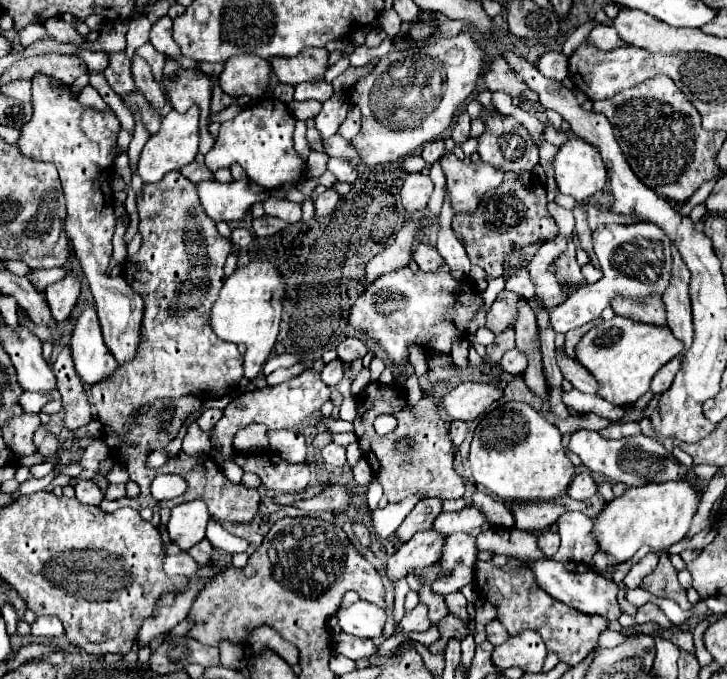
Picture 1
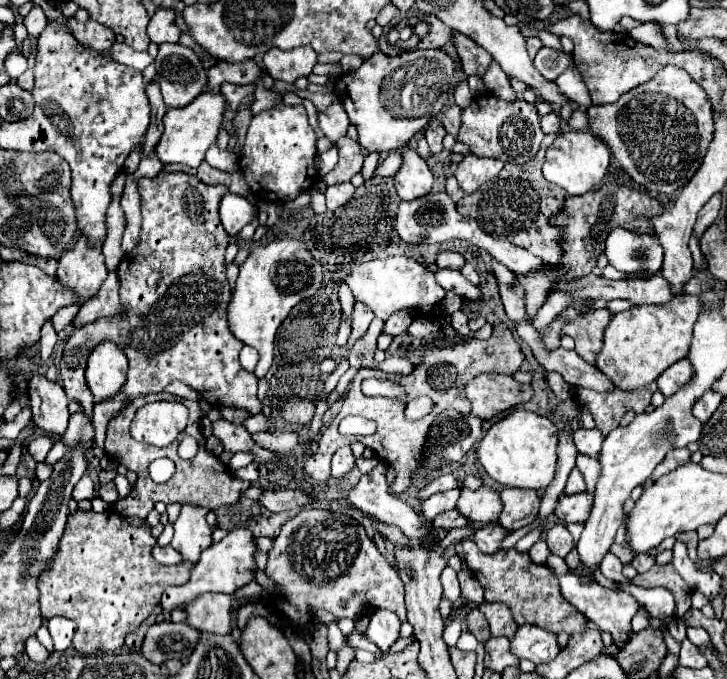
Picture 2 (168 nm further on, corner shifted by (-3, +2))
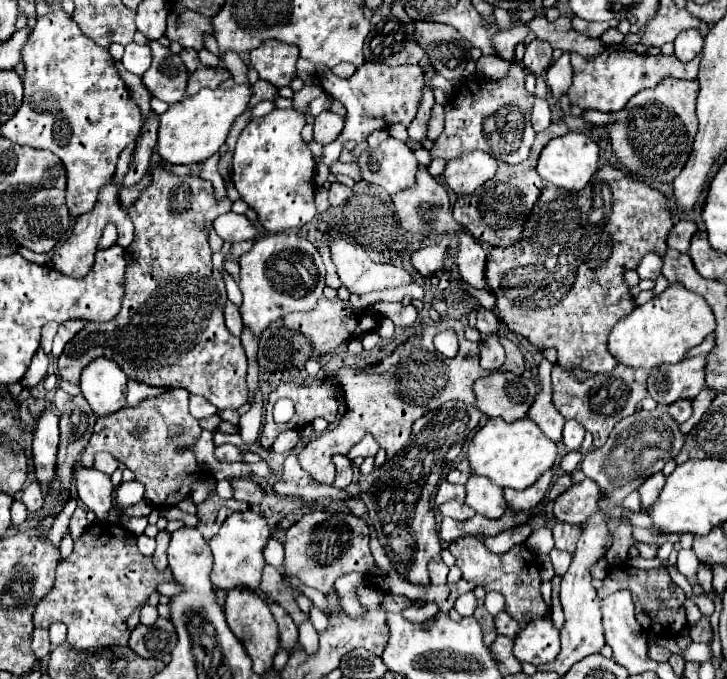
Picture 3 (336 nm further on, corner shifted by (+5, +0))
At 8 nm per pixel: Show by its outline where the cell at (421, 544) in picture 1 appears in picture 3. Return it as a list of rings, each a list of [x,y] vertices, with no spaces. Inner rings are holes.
[[[456,500],[444,502],[442,506],[438,506],[438,510],[440,510],[442,516],[450,516],[454,520],[468,520],[468,518],[472,518],[476,514],[468,504],[460,504]]]

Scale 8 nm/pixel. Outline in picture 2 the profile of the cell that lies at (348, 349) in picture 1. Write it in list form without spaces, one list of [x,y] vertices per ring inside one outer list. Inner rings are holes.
[[[340,284],[340,290],[338,290],[338,296],[340,296],[340,304],[342,304],[342,312],[348,322],[352,323],[352,312],[354,310],[354,298],[352,298],[352,292],[348,290],[346,284]]]

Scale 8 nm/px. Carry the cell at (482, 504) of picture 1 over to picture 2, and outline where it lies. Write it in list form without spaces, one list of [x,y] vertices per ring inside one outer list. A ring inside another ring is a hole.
[[[504,488],[500,492],[502,500],[502,514],[500,514],[500,524],[506,530],[518,530],[526,524],[530,524],[540,508],[540,498],[538,492],[534,490],[512,490]]]

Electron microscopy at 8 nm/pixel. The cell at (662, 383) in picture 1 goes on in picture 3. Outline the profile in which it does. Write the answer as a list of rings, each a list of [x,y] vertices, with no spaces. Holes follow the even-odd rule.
[[[684,358],[676,364],[662,364],[648,374],[648,394],[658,406],[668,406],[680,398],[696,398],[704,388],[704,358]]]

